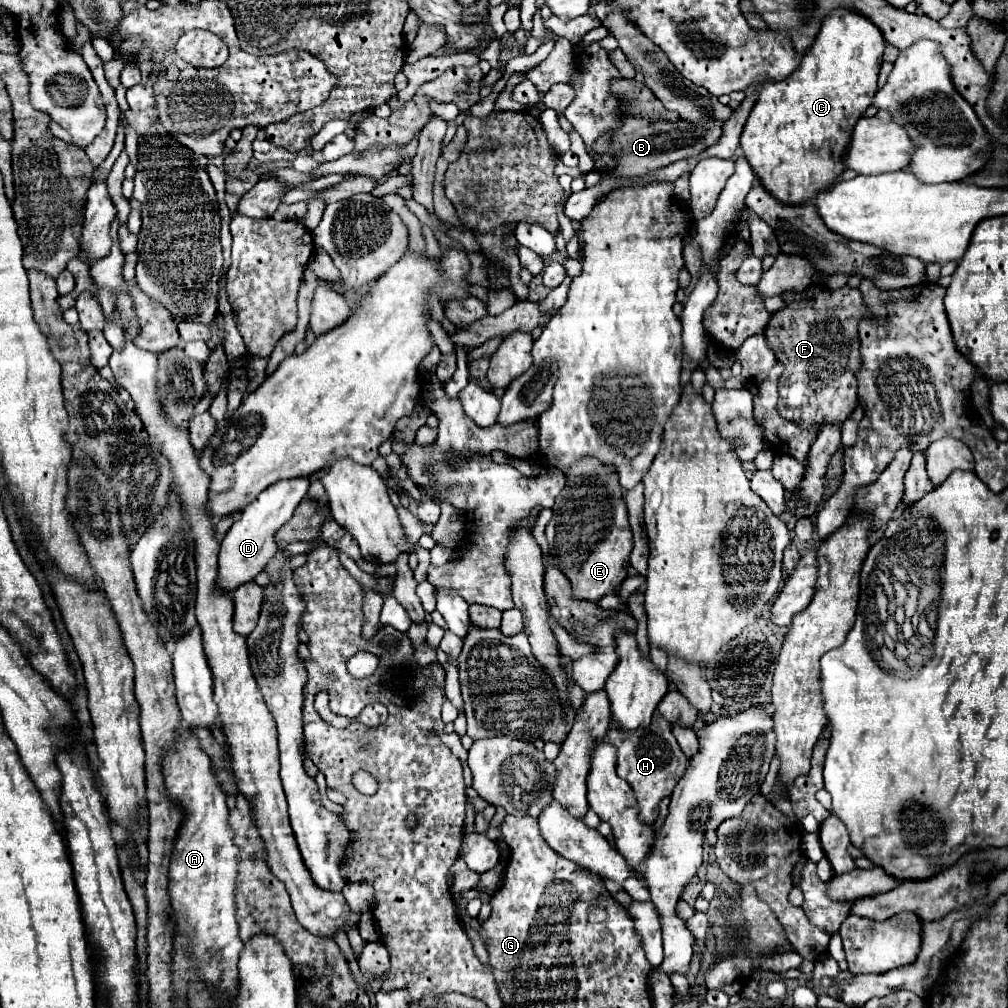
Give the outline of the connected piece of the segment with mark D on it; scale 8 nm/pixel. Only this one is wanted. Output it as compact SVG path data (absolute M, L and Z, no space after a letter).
M308 477L278 481L266 487L258 495L258 499L254 499L250 505L246 505L240 511L238 521L234 521L234 525L222 539L220 557L218 557L218 587L220 589L226 589L226 591L236 589L238 585L254 579L270 563L270 559L280 551L280 547L274 543L274 535L292 517L296 505L306 497L308 487L310 487Z

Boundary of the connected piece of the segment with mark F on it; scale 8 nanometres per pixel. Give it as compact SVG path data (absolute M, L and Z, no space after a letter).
M810 285L802 293L784 293L784 299L788 305L772 315L764 331L778 361L784 363L784 373L778 383L780 391L778 411L784 419L796 421L802 427L822 425L822 423L842 423L846 421L846 417L850 417L850 413L858 405L856 375L862 367L858 323L868 315L868 307L864 305L862 293L858 289L848 289L848 287L828 291L822 289L820 285Z

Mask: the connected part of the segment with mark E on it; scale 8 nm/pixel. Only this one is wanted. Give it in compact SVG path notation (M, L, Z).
M580 459L566 473L566 487L556 497L554 515L546 527L550 555L554 565L568 577L572 597L594 605L606 593L616 591L626 579L632 553L632 531L628 511L622 499L622 487L612 467L596 459Z

